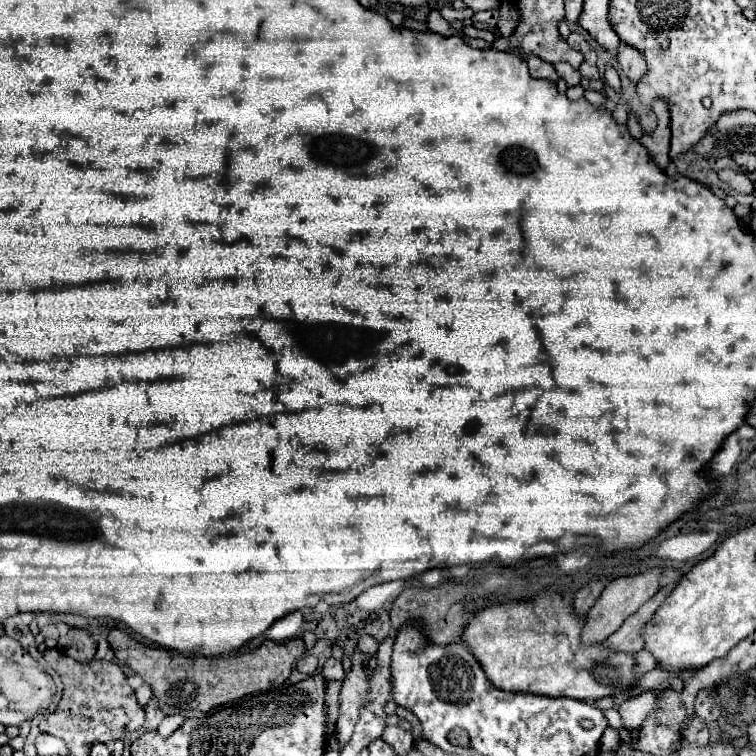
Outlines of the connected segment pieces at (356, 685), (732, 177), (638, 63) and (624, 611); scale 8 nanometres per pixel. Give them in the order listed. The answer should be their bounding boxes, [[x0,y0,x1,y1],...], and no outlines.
[[335,651,369,749],[719,169,753,193],[619,43,645,83],[581,569,661,645]]

